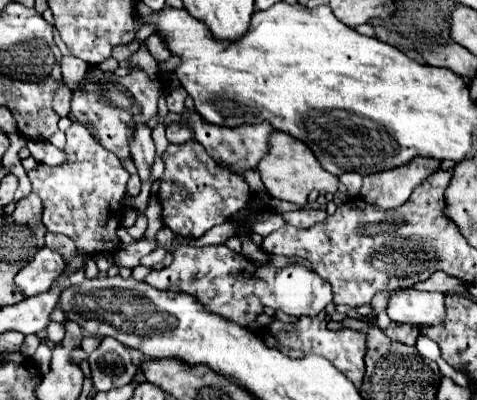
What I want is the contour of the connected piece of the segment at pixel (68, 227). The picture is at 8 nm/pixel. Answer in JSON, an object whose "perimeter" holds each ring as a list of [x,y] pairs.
{"perimeter":[[[74,122],[65,131],[66,145],[64,153],[68,155],[68,163],[60,167],[38,165],[28,171],[32,191],[42,199],[44,213],[42,223],[52,233],[62,233],[74,239],[78,251],[82,253],[98,253],[102,251],[102,241],[114,241],[118,245],[116,227],[121,225],[123,213],[122,195],[130,173],[122,167],[120,159],[100,159],[102,147],[94,141],[91,132],[81,123]]]}

